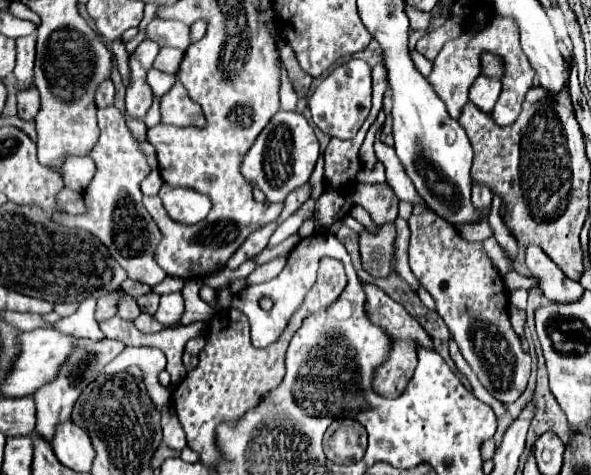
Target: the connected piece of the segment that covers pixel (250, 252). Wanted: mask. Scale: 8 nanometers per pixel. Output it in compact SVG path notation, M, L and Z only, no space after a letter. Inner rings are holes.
M269 223L267 227L255 231L255 233L235 251L235 255L231 255L231 259L227 261L227 267L235 269L235 267L239 267L243 261L247 261L247 259L259 255L259 253L267 247L267 241L269 241L269 237L273 235L275 227L277 227L277 223Z

